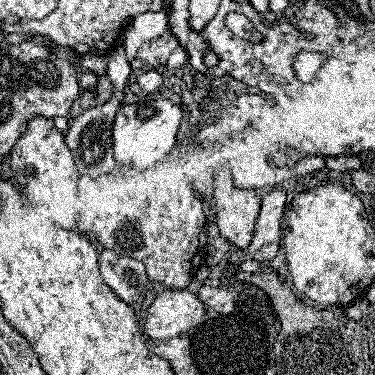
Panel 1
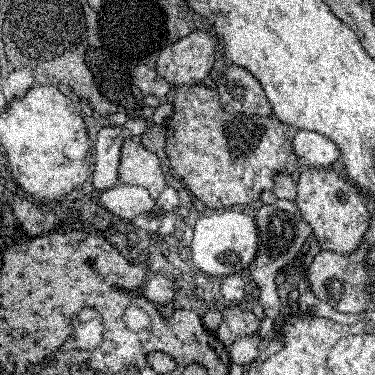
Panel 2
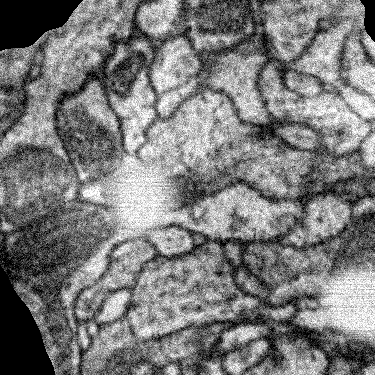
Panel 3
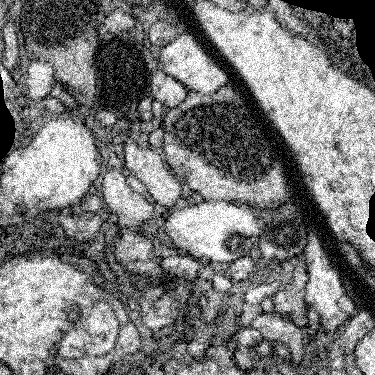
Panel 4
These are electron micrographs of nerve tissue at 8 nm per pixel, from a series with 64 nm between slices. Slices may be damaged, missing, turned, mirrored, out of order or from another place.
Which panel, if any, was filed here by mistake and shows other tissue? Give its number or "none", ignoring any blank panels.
3

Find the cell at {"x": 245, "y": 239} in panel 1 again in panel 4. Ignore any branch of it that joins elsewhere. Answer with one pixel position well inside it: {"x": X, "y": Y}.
{"x": 148, "y": 167}

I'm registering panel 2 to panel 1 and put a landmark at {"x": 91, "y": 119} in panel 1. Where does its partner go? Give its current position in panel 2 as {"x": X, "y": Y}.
{"x": 287, "y": 250}

